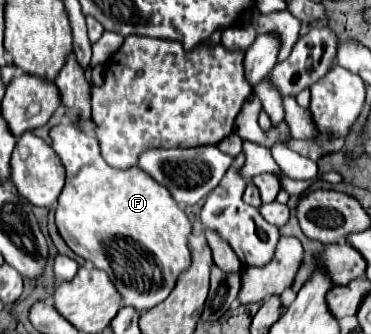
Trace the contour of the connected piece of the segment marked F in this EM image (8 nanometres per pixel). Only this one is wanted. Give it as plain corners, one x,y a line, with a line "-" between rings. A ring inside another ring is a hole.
60,123
50,131
50,137
52,137
52,149
58,153
58,157
66,167
66,185
56,205
56,225
66,245
76,255
90,261
96,269
108,273
116,291
122,295
124,305
130,305
138,313
144,313
154,305
162,303
174,289
180,273
186,271
192,263
188,249
192,223
188,215
178,207
170,191
160,183
154,183
154,179
150,179
150,175
146,175
142,169
110,167
100,155
96,137
86,135
72,123

